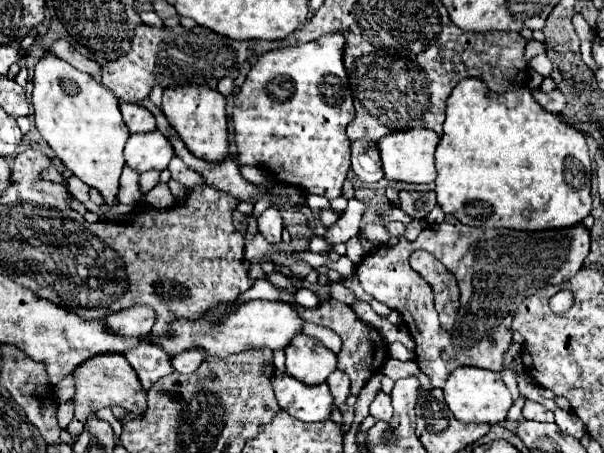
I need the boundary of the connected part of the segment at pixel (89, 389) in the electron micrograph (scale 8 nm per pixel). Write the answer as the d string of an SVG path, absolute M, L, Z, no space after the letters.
M97 354L89 360L85 360L83 364L79 364L73 370L73 380L75 380L75 396L73 396L73 404L75 404L75 416L71 420L71 424L67 426L67 430L75 436L79 436L79 432L83 430L85 422L89 416L93 416L97 410L101 408L113 408L113 406L123 406L129 412L135 414L143 414L145 412L145 402L147 396L141 390L139 378L135 374L135 370L129 366L129 362L125 360L123 354Z

